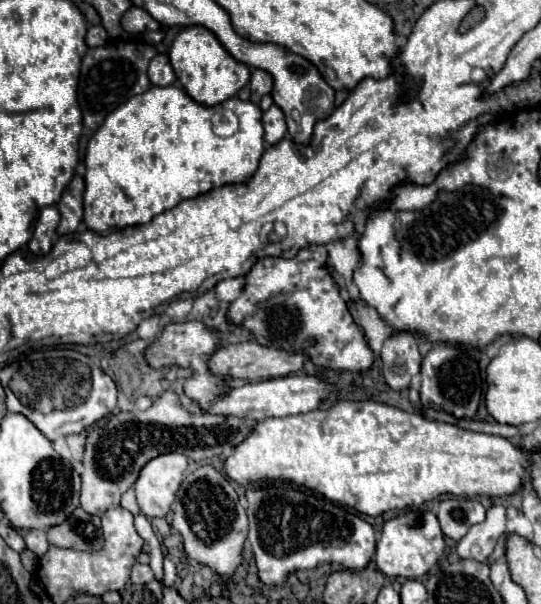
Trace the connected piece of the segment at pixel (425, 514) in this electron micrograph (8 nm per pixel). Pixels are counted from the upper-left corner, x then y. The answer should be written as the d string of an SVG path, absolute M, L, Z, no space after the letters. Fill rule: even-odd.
M406 511L384 523L380 541L376 543L376 567L388 577L416 579L428 573L444 553L444 535L438 519L430 511Z

